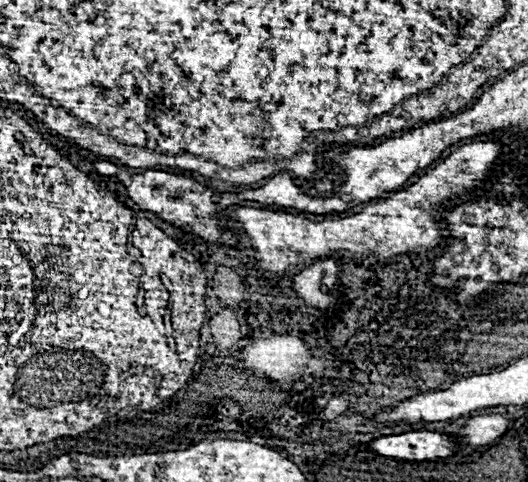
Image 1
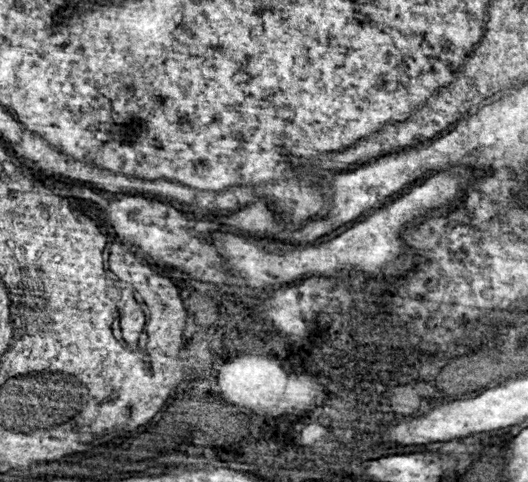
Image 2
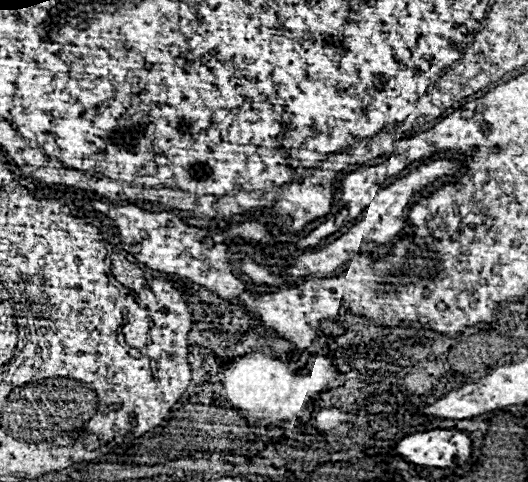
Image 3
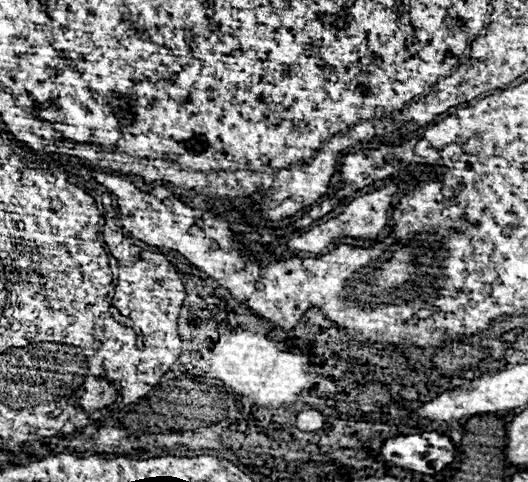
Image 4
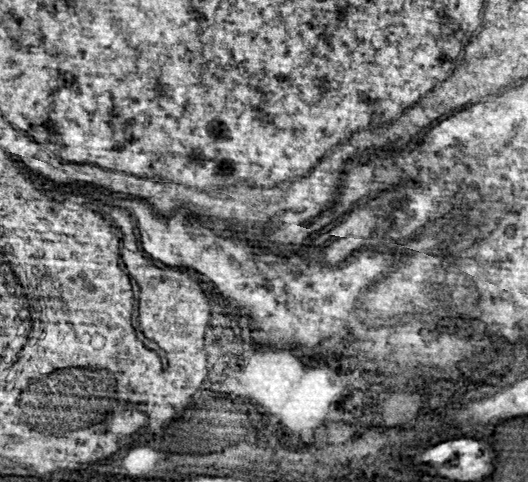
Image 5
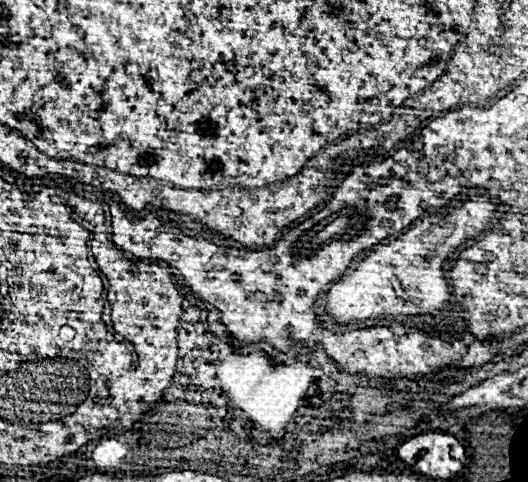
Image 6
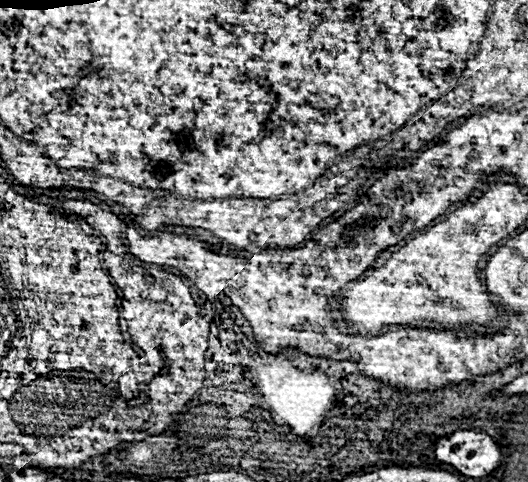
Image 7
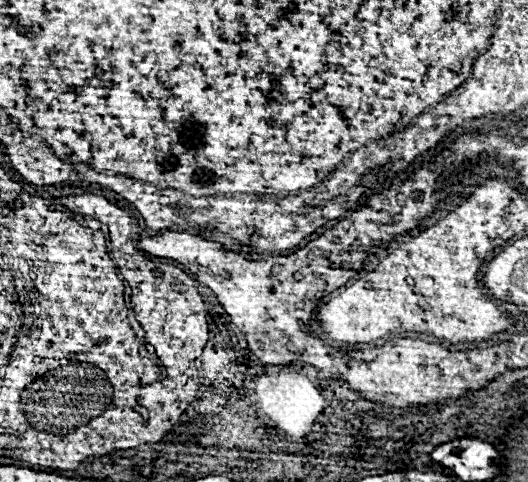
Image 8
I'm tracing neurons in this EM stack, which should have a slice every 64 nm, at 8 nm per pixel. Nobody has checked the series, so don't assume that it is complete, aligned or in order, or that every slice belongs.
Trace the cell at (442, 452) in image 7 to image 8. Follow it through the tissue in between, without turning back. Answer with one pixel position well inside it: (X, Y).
(473, 462)

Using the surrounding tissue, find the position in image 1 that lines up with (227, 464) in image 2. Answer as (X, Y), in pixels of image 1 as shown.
(252, 440)

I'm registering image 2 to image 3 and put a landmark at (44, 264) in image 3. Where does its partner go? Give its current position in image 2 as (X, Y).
(42, 256)

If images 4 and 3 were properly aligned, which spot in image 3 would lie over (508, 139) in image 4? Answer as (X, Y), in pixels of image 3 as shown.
(518, 131)

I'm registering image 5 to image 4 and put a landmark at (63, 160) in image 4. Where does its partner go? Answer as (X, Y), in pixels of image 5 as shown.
(80, 185)

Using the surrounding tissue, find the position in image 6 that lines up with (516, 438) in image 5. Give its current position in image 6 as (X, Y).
(484, 434)

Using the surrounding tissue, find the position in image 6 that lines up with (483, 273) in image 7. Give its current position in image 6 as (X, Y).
(455, 276)

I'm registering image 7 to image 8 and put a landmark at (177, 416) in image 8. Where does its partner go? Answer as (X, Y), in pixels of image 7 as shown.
(184, 411)

